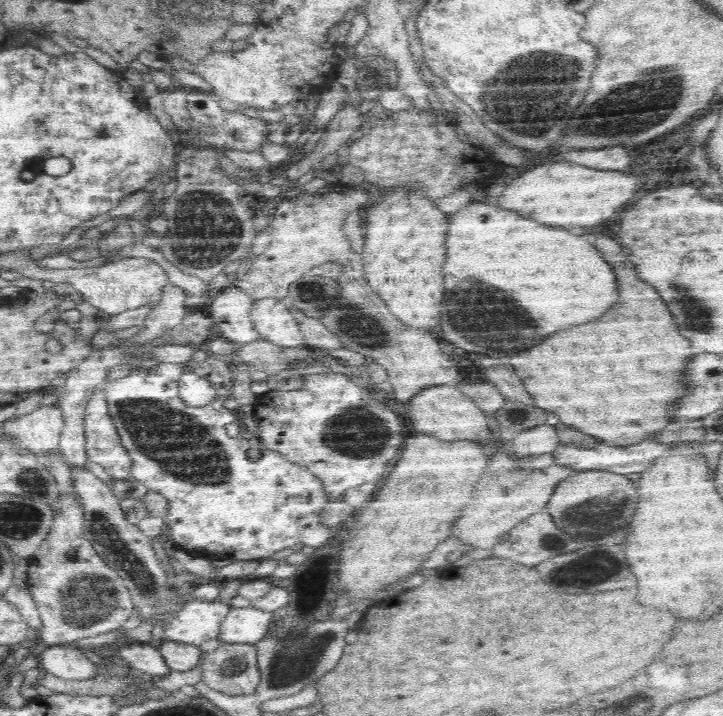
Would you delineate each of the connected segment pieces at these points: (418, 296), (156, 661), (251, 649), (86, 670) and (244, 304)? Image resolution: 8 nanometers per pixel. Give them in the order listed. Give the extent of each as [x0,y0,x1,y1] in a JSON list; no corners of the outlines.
[[362,185,448,328],[116,641,171,678],[201,643,261,696],[38,645,97,680],[209,287,258,344]]

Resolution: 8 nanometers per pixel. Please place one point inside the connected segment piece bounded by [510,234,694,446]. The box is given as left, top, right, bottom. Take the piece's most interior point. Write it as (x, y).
(606, 395)

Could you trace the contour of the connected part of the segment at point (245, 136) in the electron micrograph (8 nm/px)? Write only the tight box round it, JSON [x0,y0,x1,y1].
[187,88,270,152]

